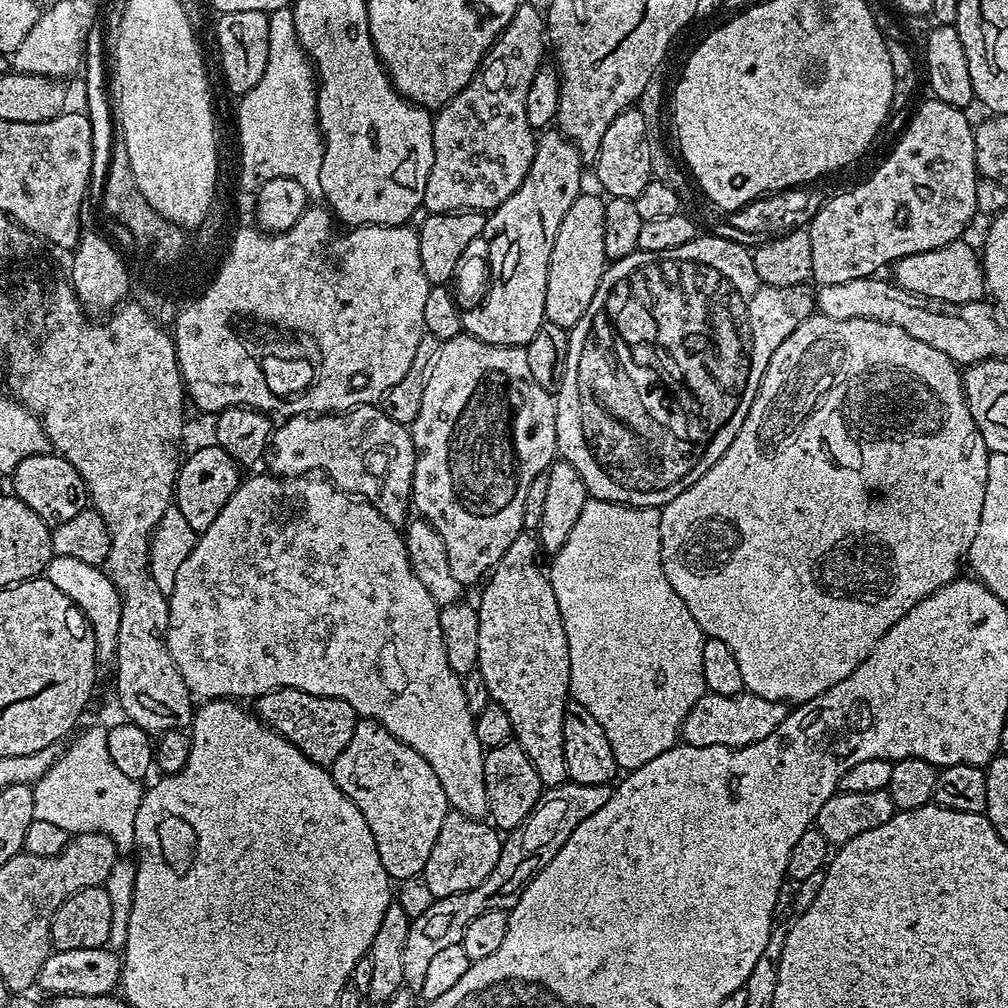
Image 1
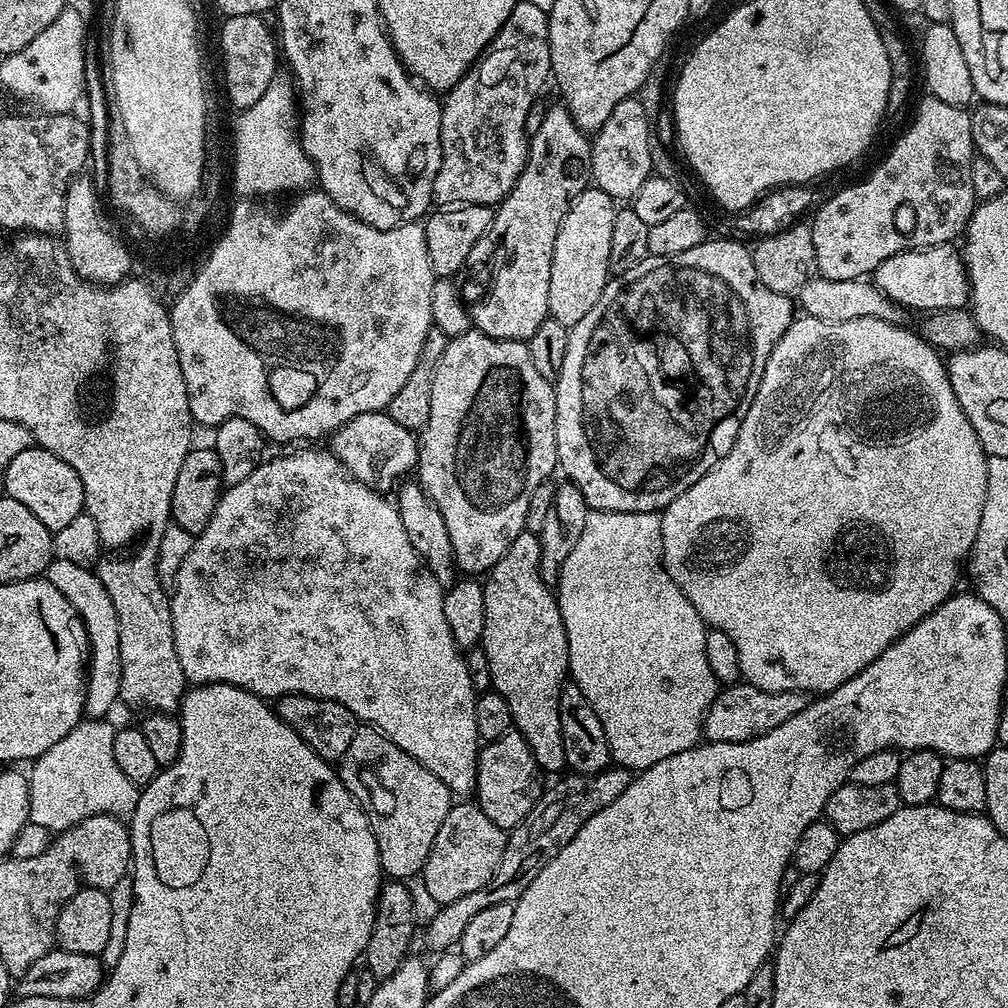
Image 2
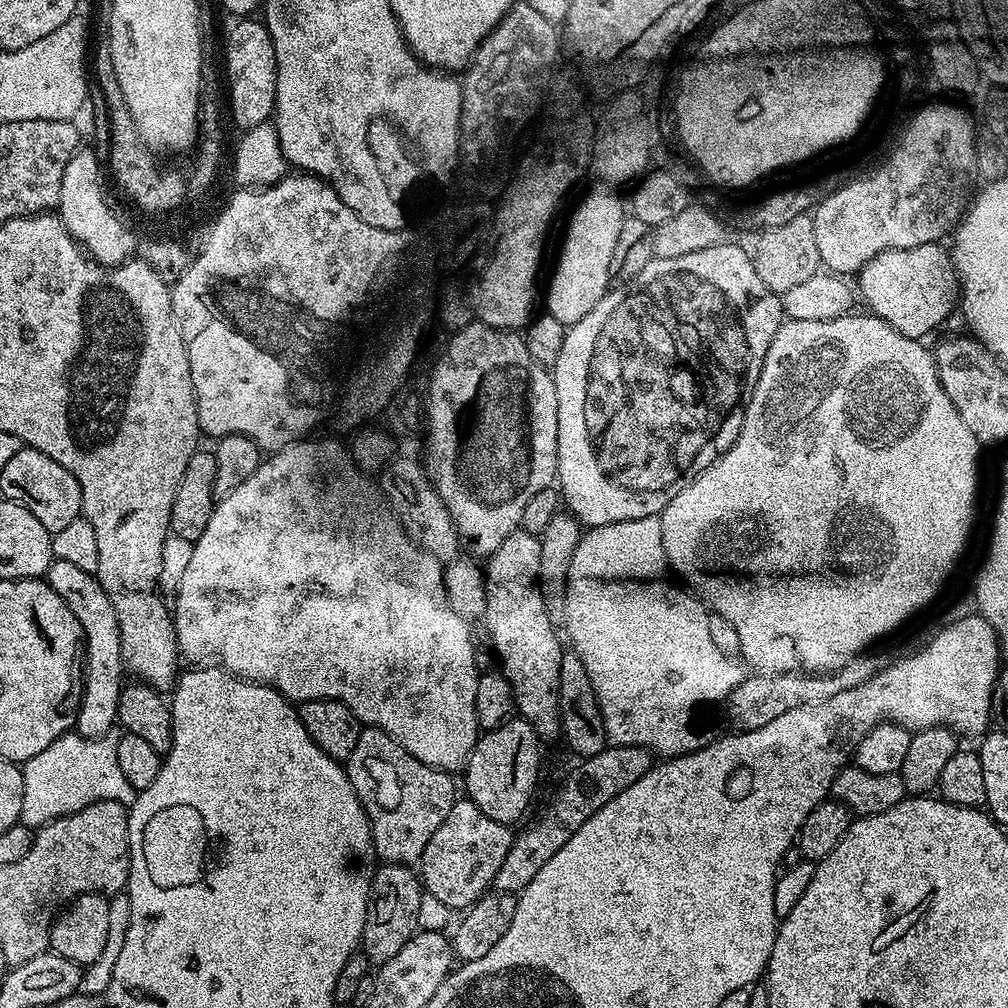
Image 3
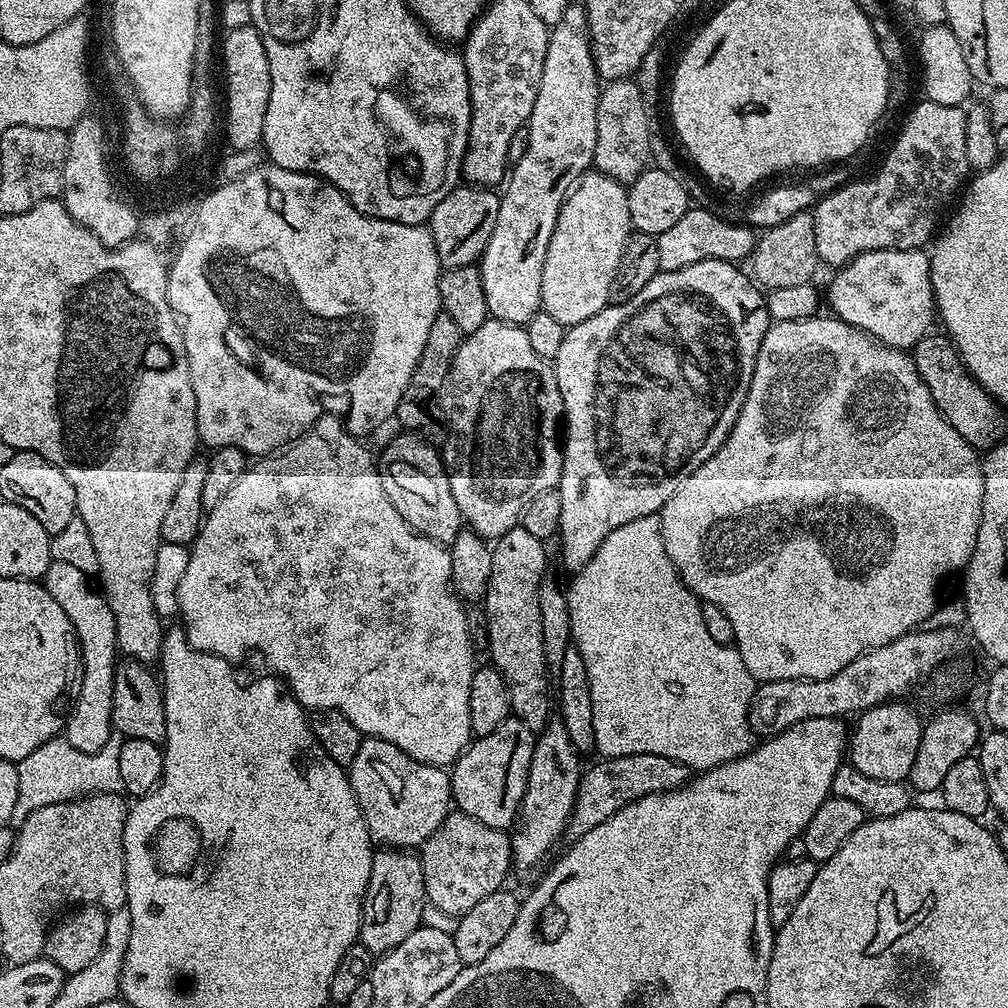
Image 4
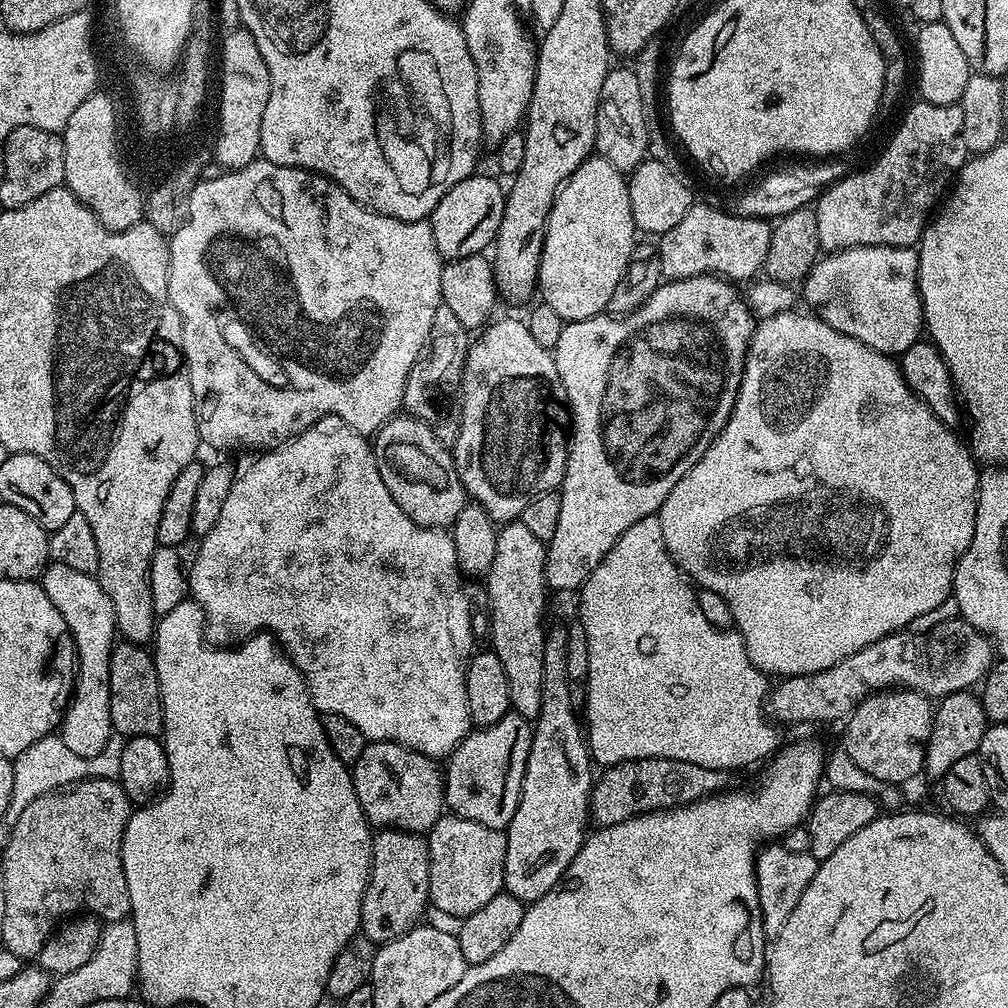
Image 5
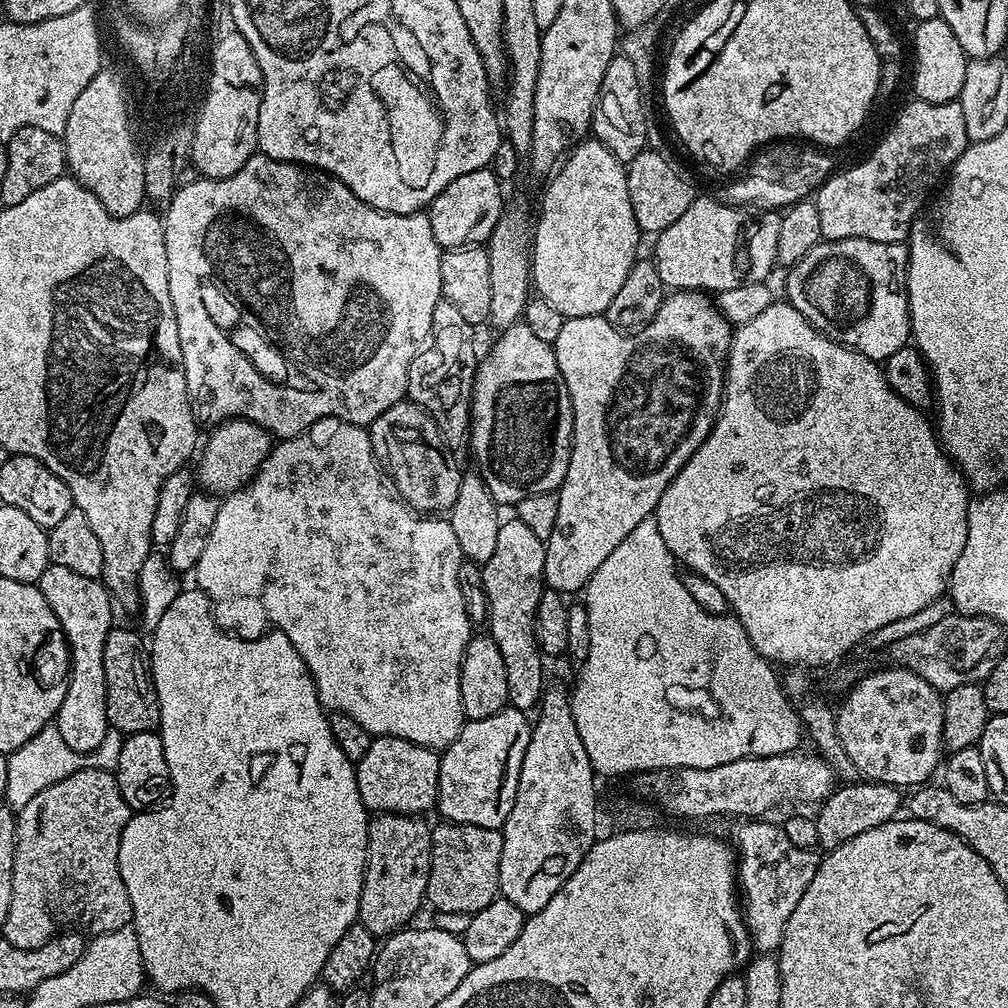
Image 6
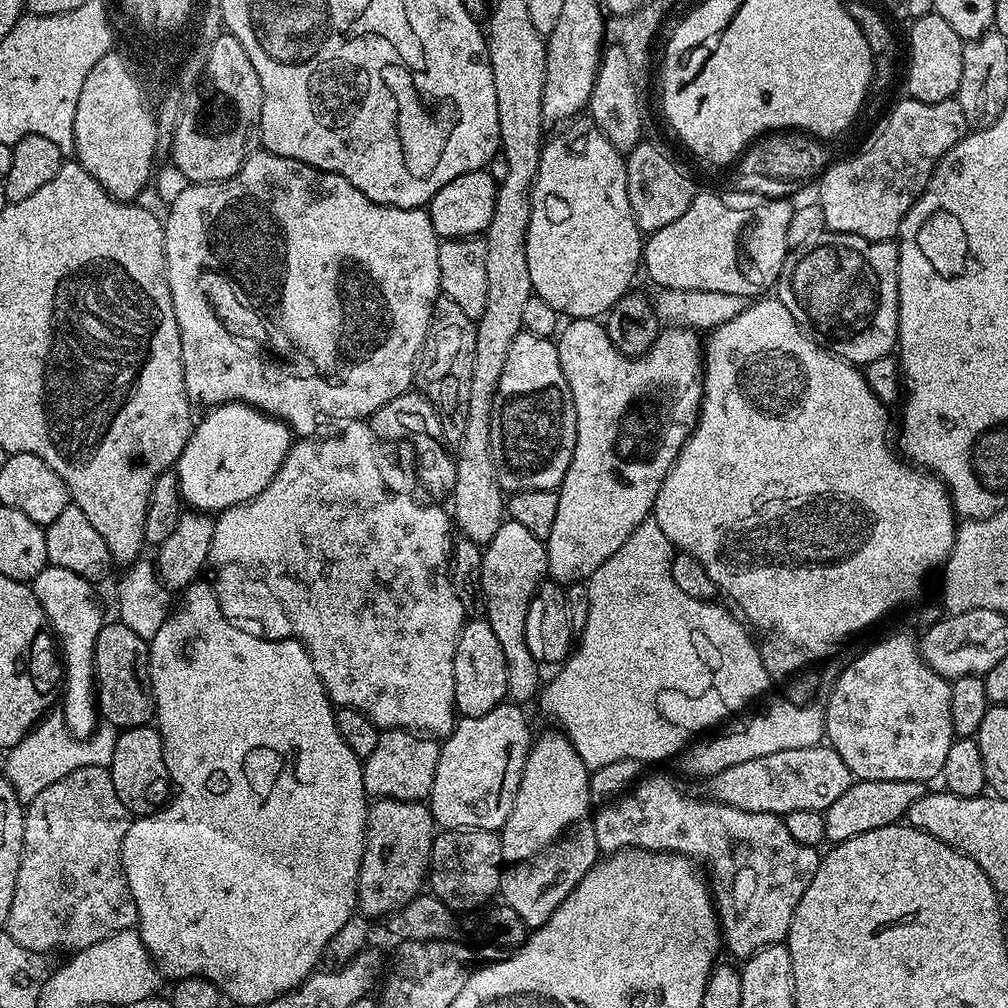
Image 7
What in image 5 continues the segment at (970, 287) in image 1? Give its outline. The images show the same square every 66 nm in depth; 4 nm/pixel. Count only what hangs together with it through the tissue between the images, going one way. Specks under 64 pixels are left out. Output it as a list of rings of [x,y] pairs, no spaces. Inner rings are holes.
[[[858,246],[821,255],[802,281],[803,303],[805,300],[809,304],[807,307],[834,330],[854,337],[858,342],[884,353],[885,356],[899,357],[901,352],[910,350],[910,346],[921,339],[924,328],[916,254],[915,247]]]

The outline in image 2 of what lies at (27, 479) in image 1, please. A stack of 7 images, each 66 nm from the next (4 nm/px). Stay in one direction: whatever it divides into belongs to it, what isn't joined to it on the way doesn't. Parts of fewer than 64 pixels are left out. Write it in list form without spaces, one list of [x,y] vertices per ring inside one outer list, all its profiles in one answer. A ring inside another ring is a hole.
[[[33,446],[22,450],[9,464],[3,468],[4,488],[7,499],[22,502],[42,526],[46,526],[51,533],[62,530],[73,518],[78,518],[85,511],[84,487],[82,478],[62,458],[50,454],[50,450]]]

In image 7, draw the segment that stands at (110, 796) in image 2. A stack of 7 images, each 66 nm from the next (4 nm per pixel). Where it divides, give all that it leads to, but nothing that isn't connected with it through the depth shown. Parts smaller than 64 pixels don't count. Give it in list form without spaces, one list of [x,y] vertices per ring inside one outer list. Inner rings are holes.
[[[49,711],[22,742],[7,749],[8,761],[4,764],[3,775],[10,786],[14,786],[21,802],[33,800],[38,798],[38,794],[42,794],[42,790],[46,790],[46,786],[54,786],[58,778],[66,778],[66,774],[74,774],[74,770],[82,770],[82,766],[108,768],[116,741],[112,738],[96,739],[75,740],[66,726],[63,711]]]

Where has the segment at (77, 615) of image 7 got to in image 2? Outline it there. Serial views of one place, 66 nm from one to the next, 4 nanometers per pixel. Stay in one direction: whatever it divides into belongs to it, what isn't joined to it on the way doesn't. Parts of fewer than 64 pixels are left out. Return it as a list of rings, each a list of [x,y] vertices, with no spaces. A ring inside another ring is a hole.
[[[53,559],[48,566],[46,579],[58,590],[62,590],[62,594],[66,594],[70,606],[74,606],[74,610],[82,618],[84,629],[88,635],[89,653],[84,685],[84,716],[88,718],[107,717],[108,711],[120,700],[120,683],[122,682],[122,654],[118,646],[118,610],[114,610],[114,602],[110,602],[110,594],[106,592],[106,586],[102,586],[100,577],[96,575],[93,569],[74,566],[74,562],[62,562]]]

